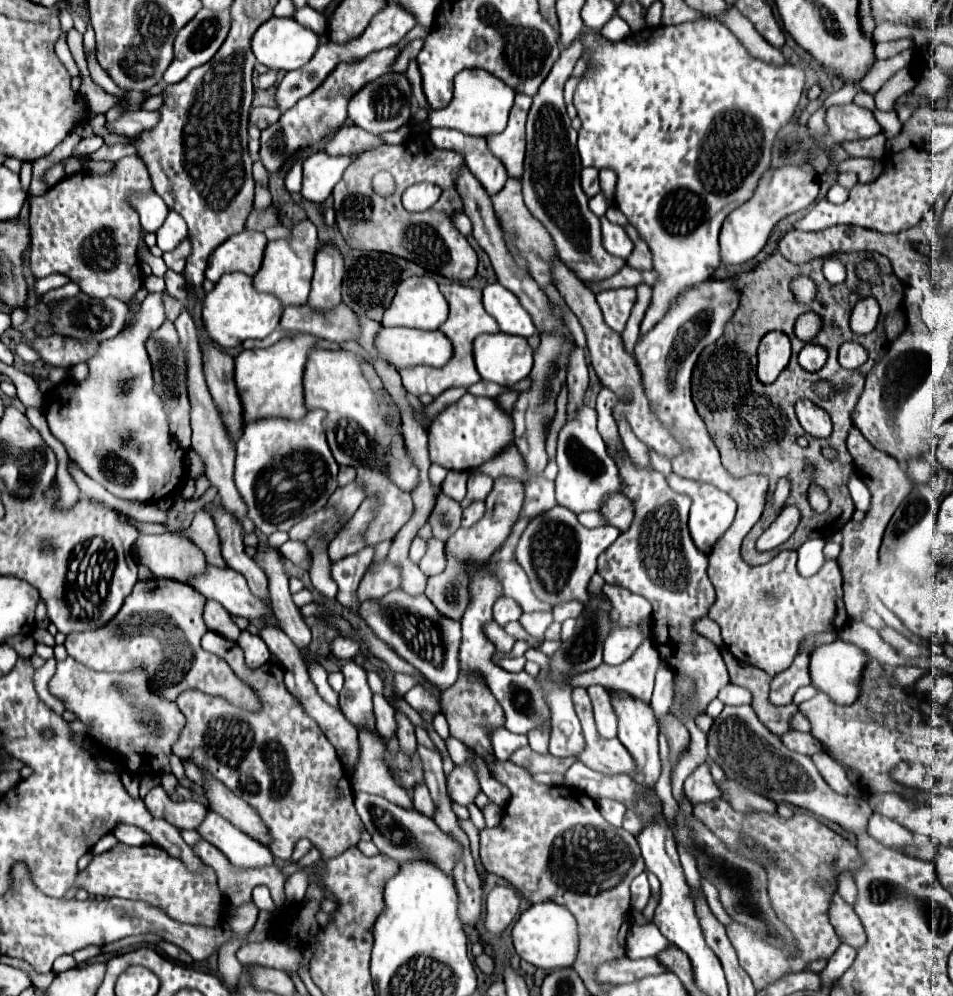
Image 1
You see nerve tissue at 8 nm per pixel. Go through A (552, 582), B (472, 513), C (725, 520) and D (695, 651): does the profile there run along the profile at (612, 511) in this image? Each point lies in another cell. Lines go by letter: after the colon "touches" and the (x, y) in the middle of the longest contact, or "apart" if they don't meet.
A: touches (614, 526)
B: apart
C: apart
D: touches (633, 511)

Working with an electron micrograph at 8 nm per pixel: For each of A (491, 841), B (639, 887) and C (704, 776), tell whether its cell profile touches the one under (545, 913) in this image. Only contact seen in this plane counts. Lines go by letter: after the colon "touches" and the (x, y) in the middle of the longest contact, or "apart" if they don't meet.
A: touches (571, 915)
B: apart
C: apart

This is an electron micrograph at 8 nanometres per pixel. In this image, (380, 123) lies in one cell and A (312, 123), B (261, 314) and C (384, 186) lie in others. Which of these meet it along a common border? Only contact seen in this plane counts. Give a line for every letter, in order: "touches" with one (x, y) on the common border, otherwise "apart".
A: touches (359, 90)
B: apart
C: apart

